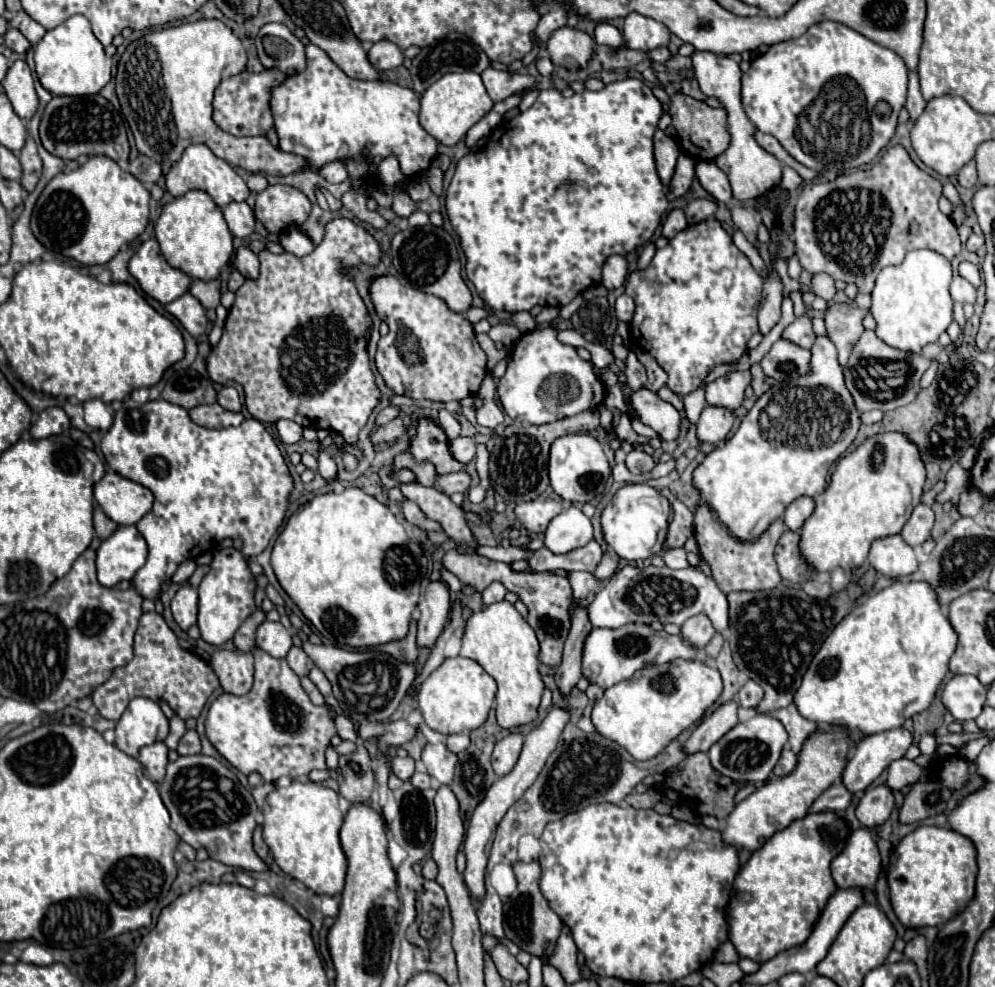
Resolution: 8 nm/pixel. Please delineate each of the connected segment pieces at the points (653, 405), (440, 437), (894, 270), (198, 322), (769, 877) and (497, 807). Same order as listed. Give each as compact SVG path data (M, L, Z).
M639 389L627 399L627 407L637 413L641 423L655 429L663 441L675 441L681 435L681 415L679 411L663 401L655 391Z
M421 417L417 421L417 433L409 437L407 453L411 453L419 463L431 463L439 475L465 471L467 467L451 455L445 431L431 417Z
M929 249L911 251L901 265L883 269L877 275L871 293L871 313L877 321L877 337L895 349L921 355L921 349L935 343L953 321L953 299L949 295L951 275L951 261L939 257L939 253L931 253Z
M183 293L179 299L167 303L165 309L173 317L177 317L181 321L181 325L193 337L199 337L201 333L205 333L205 325L207 325L205 309L199 305L199 301L195 301L195 297L191 297L191 293Z
M833 811L811 813L811 815L805 815L797 821L793 821L787 829L781 829L761 849L751 853L749 861L743 865L743 869L739 871L739 877L735 877L735 885L733 885L735 893L749 893L751 901L743 901L743 899L739 899L739 895L735 895L727 909L727 921L731 927L729 937L731 937L731 943L735 945L739 957L749 957L757 963L763 963L763 961L773 959L777 953L787 951L797 945L803 945L803 941L807 941L821 911L825 909L827 901L837 891L837 885L831 877L829 865L843 851L849 835L851 835L851 829L849 829L847 821L843 817L839 817L837 813L833 813Z
M555 707L553 711L549 711L549 715L539 723L539 727L535 727L531 733L527 733L523 749L521 749L521 755L519 755L519 761L513 767L513 771L509 775L505 775L505 777L499 777L491 785L491 789L485 793L483 801L475 807L475 811L471 815L471 823L469 823L467 835L465 835L465 841L463 841L463 849L465 849L465 855L467 855L467 867L463 871L463 881L465 881L467 889L469 889L469 895L475 901L475 905L485 897L485 867L487 867L487 857L489 857L491 841L493 841L493 835L495 835L495 829L497 829L499 821L503 819L505 811L519 797L523 797L525 789L529 785L533 785L533 781L539 775L539 771L543 769L547 757L555 751L559 735L561 735L561 731L563 731L563 727L567 723L569 723L569 711L565 707Z

